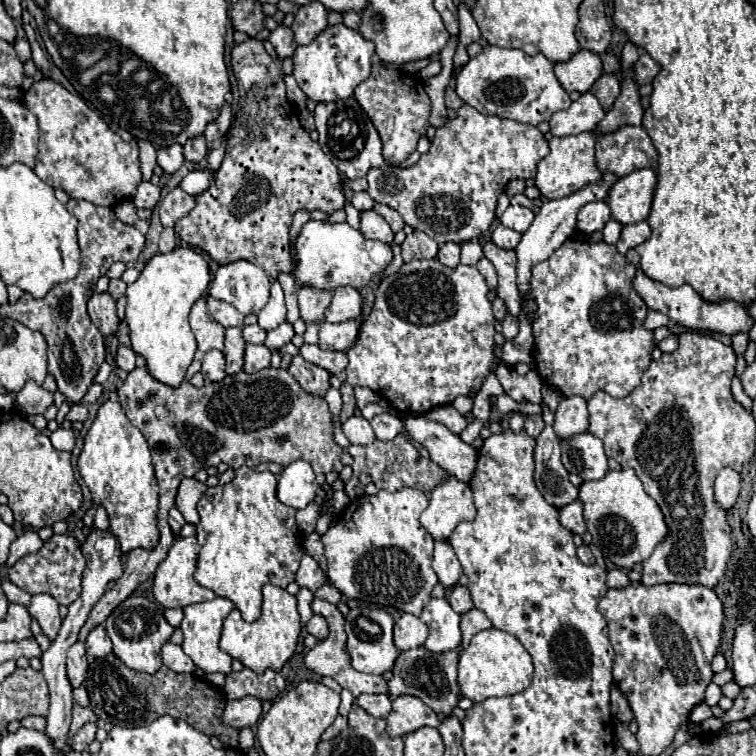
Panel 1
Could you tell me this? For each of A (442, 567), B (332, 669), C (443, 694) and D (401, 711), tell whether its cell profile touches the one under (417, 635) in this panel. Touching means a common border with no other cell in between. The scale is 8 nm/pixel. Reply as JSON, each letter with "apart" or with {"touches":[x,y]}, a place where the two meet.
{"A":"apart","B":"apart","C":{"touches":[411,648]},"D":"apart"}

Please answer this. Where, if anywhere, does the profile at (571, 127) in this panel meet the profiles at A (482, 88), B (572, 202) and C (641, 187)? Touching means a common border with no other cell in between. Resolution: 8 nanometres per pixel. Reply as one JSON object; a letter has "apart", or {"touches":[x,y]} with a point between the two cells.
{"A":{"touches":[560,109]},"B":"apart","C":"apart"}

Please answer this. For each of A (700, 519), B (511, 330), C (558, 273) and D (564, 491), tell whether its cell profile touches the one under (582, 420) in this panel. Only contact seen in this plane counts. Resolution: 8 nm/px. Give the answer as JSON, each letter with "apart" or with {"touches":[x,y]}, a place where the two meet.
{"A":{"touches":[588,414]},"B":"apart","C":{"touches":[576,394]},"D":{"touches":[555,432]}}

